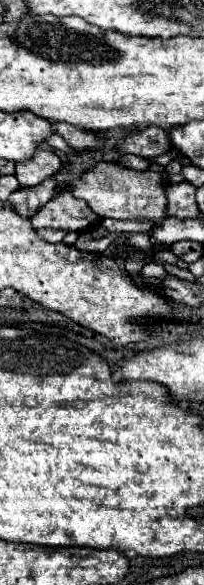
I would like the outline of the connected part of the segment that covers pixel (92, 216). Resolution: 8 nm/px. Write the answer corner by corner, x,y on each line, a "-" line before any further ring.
67,192
57,194
51,198
33,218
31,224
35,228
63,228
69,232
81,232
95,224
99,224
101,216
97,216
85,200
77,200
75,196
69,196

